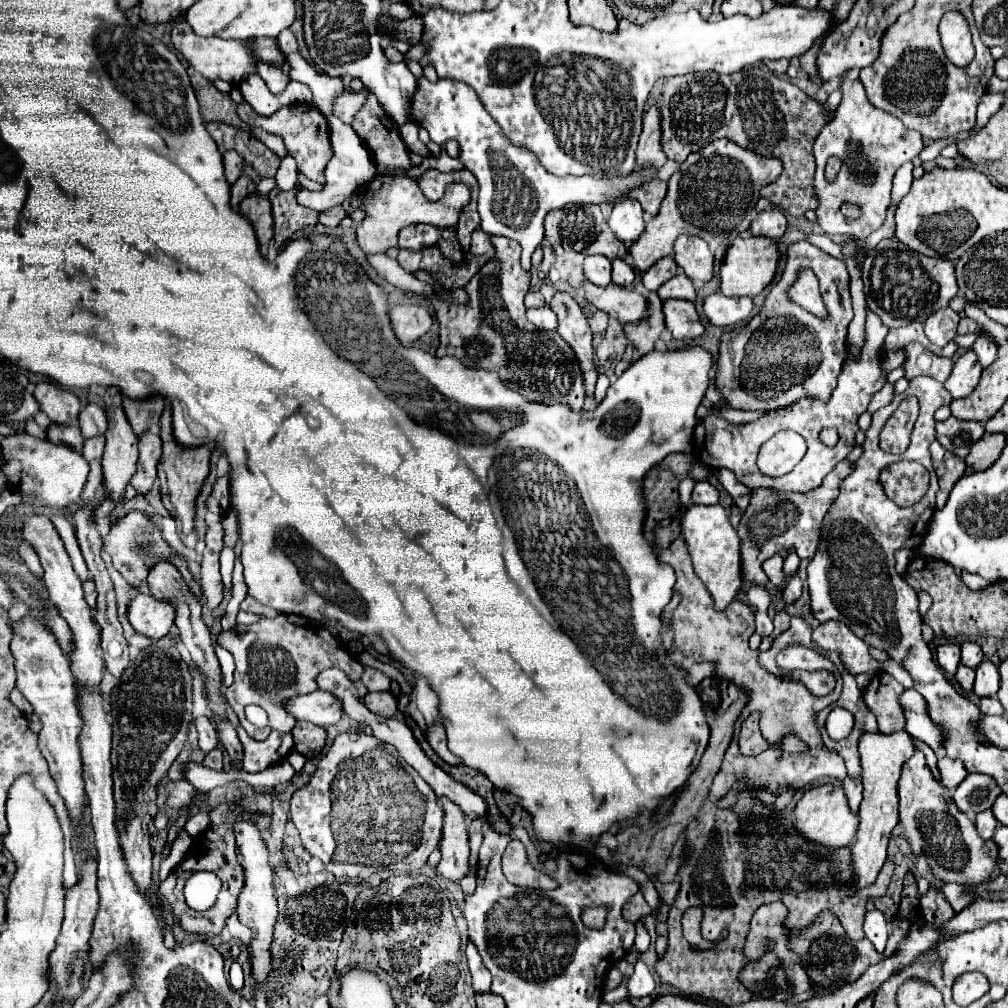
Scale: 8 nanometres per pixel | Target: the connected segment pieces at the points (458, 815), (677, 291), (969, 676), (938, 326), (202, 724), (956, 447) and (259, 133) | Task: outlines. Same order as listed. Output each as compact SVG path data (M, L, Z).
M446 797L440 799L444 809L444 827L442 827L442 859L436 867L436 871L454 883L460 883L464 877L468 877L468 823L464 813L454 807Z
M676 275L670 281L666 281L660 289L658 295L662 301L666 299L686 299L686 301L694 301L696 299L696 289L692 285L692 281L686 275Z
M960 665L958 667L958 673L956 673L956 681L960 683L960 687L964 689L964 691L972 691L972 685L974 685L974 669L968 669L968 667L964 667L964 665Z
M940 309L934 315L930 315L928 321L924 323L926 337L934 345L944 347L948 341L954 339L956 329L958 329L958 321L960 321L960 315L956 311L952 311L952 309Z
M198 717L196 719L196 729L198 729L198 745L204 753L216 749L218 741L216 741L216 731L214 725L210 723L208 717Z
M948 417L946 421L936 423L938 441L944 449L958 457L966 457L970 453L972 443L976 443L984 435L984 427L978 421L960 421L956 417Z
M254 129L254 135L270 149L270 151L274 151L280 159L282 157L286 157L286 147L284 147L284 141L278 137L278 135L272 135L272 133L266 133L266 131L262 131L262 129Z

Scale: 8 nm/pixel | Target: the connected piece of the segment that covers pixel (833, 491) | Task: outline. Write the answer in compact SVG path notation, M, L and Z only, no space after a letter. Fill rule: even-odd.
M844 459L840 461L830 475L822 481L818 489L812 489L810 493L778 493L774 489L752 489L750 505L746 513L740 519L738 525L738 537L742 541L740 549L742 565L744 565L744 581L752 581L758 585L768 583L768 577L762 569L762 561L766 557L772 557L774 553L780 551L790 551L794 549L800 559L812 559L818 547L818 537L820 537L820 527L822 519L828 513L830 505L836 501L840 493L840 483L852 473L854 463Z

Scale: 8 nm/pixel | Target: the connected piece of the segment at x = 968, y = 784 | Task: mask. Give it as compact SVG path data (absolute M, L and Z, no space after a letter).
M970 773L952 793L954 803L958 809L966 811L970 817L990 809L996 801L996 797L1002 793L1002 789L996 785L992 777Z

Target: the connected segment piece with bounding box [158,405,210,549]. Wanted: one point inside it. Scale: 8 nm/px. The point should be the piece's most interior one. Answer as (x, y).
(182, 472)

